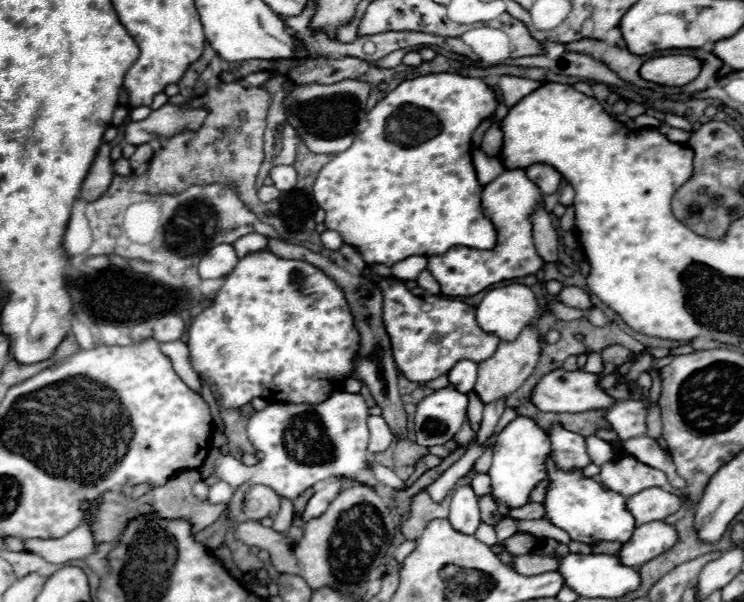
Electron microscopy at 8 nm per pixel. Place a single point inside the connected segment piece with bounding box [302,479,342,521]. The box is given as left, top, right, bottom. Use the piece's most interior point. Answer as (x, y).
(326, 491)

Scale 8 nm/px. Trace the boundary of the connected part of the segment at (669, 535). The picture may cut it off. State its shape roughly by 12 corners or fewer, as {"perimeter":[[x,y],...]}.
{"perimeter":[[664,521],[636,527],[616,557],[638,569],[676,543]]}

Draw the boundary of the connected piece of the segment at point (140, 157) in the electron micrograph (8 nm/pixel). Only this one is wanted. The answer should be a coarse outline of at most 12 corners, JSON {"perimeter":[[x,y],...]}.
{"perimeter":[[148,143],[136,147],[130,157],[130,165],[148,163],[154,155]]}

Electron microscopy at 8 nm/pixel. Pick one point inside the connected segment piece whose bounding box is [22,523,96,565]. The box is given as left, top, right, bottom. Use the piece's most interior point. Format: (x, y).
(77, 544)

